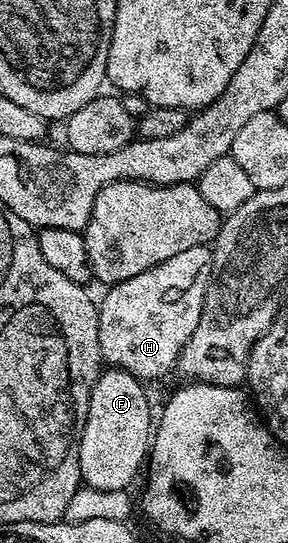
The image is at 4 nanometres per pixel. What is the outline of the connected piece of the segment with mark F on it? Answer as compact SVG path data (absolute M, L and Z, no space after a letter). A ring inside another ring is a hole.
M119 370L101 371L96 379L94 390L90 394L90 406L86 414L86 426L80 439L80 479L85 485L94 490L128 490L131 489L132 479L141 475L150 455L150 445L154 435L154 412L148 401L145 385L137 376Z

